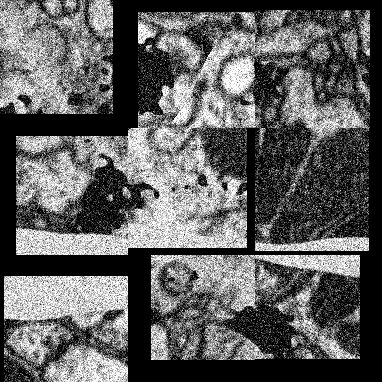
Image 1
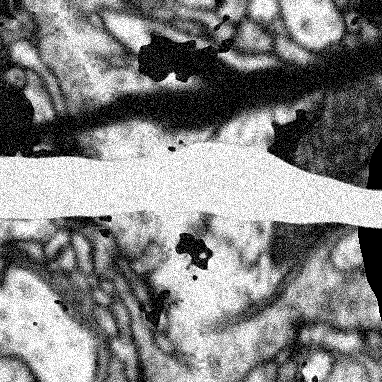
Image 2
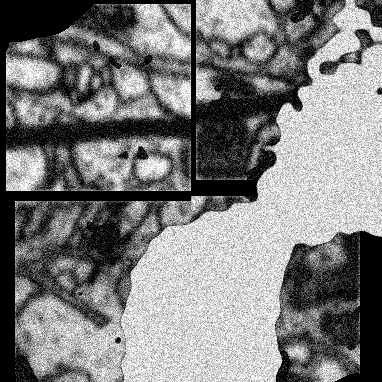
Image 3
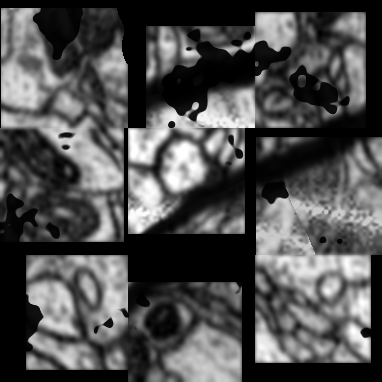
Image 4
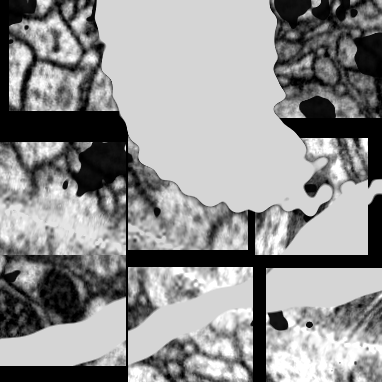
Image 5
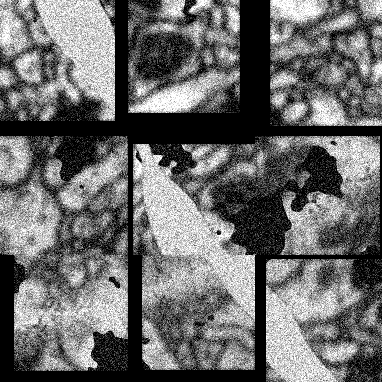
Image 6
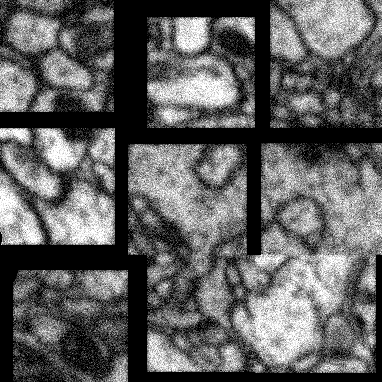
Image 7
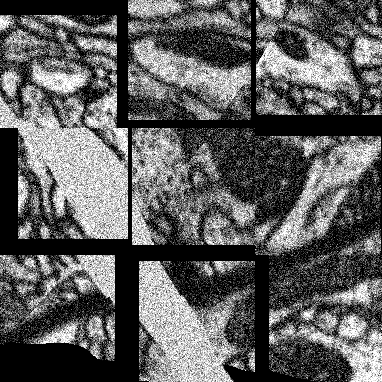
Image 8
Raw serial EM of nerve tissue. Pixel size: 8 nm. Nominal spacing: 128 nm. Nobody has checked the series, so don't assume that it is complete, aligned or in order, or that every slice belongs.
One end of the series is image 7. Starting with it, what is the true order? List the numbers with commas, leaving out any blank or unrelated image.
7, 5, 4, 6, 1, 3, 8, 2

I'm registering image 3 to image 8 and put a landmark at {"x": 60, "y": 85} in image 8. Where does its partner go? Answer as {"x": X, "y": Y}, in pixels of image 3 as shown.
{"x": 53, "y": 94}

